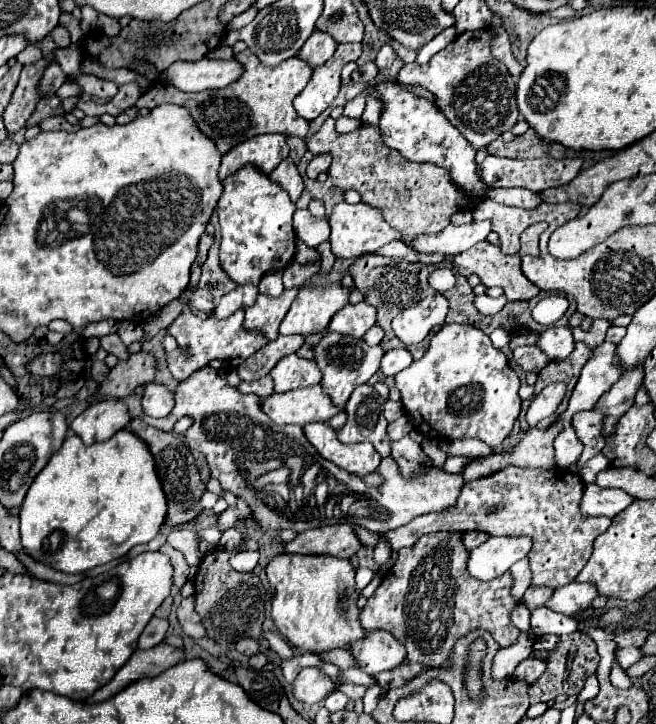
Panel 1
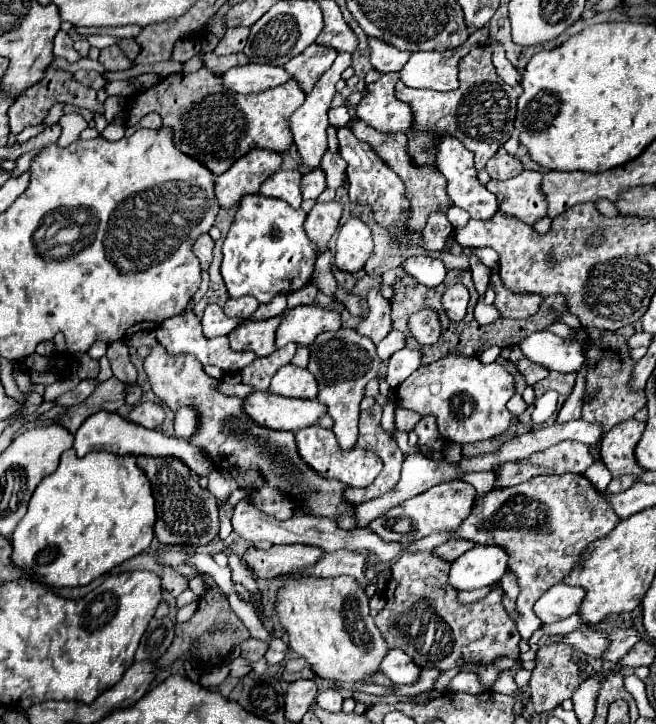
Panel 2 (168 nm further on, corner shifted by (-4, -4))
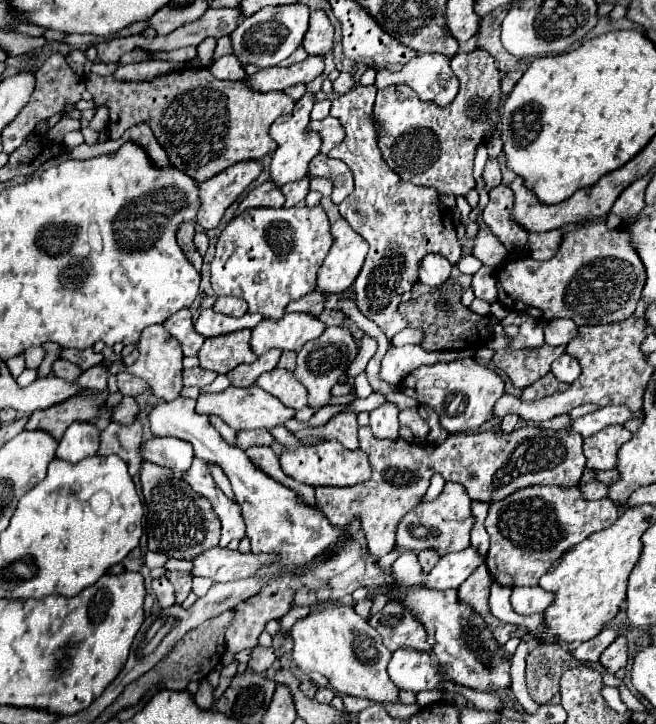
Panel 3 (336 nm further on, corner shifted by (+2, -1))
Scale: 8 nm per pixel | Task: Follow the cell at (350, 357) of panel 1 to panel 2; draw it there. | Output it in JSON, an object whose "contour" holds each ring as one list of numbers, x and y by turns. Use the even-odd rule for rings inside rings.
{"contour":[[338,329,334,333,322,333,310,345,308,371,318,381,318,401,328,407,328,415,334,419,334,435,344,451,354,449,358,439,358,417,360,401,364,397,364,385,374,379,380,371,382,359,376,355,376,345,360,335,356,329]]}

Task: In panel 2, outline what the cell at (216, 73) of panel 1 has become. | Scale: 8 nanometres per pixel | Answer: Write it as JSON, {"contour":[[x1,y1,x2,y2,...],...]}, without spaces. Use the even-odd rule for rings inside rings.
{"contour":[[248,63,244,67,232,67,222,75,222,79,224,85,236,93,260,93,290,81,292,75,284,67]]}

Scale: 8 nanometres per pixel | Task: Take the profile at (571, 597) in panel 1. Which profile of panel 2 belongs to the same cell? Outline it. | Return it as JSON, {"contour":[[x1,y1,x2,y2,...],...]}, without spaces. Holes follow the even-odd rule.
{"contour":[[564,583,548,589,534,605,534,613,542,623,556,623,576,613,580,601,584,599,584,591,580,587,568,587]]}

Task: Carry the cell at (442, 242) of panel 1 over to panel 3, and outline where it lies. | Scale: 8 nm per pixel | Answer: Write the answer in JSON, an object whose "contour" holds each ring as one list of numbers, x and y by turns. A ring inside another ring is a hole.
{"contour":[[346,220,332,224,334,246,318,272,318,290,324,294,344,292,358,276,368,252,366,240,350,228]]}

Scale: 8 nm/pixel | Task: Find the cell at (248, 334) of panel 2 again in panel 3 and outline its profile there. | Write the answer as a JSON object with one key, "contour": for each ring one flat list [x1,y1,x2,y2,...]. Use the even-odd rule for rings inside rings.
{"contour":[[238,330,216,338,206,338,204,346,198,352,200,366,204,370,214,370,218,374,226,374,238,364,250,364,258,356,250,346,252,330]]}

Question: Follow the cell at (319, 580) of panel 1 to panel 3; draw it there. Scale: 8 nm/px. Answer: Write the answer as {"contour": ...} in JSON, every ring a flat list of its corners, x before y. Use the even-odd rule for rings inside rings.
{"contour":[[316,600,310,608,312,612,298,620,290,630,290,638,294,642,292,656,298,668,304,674,320,672,340,694,372,698,378,702,396,702,398,688,390,684,386,672,392,652,384,646,382,636,368,624,368,620,358,616,354,606,338,606,338,600]]}

